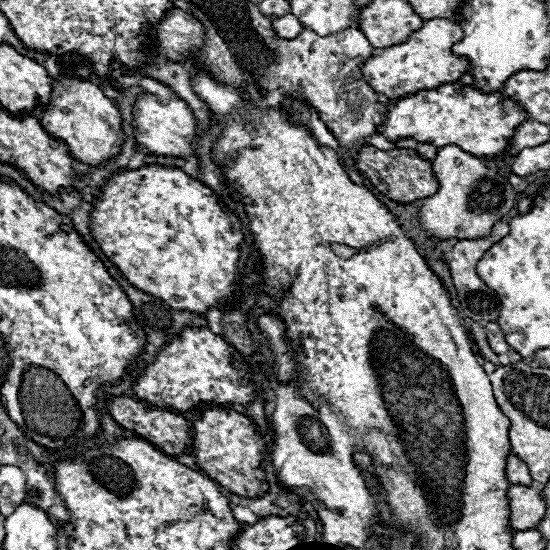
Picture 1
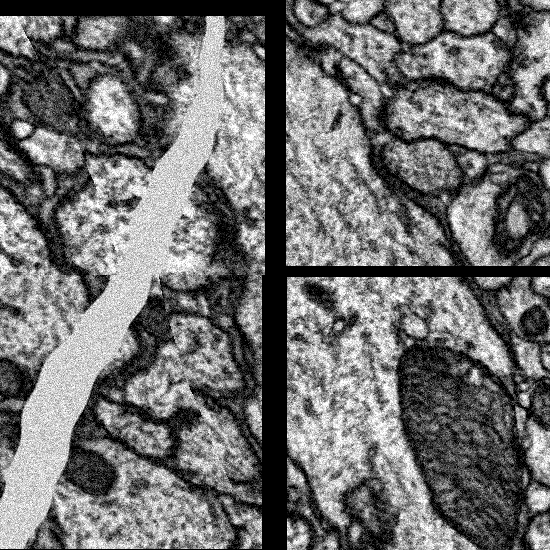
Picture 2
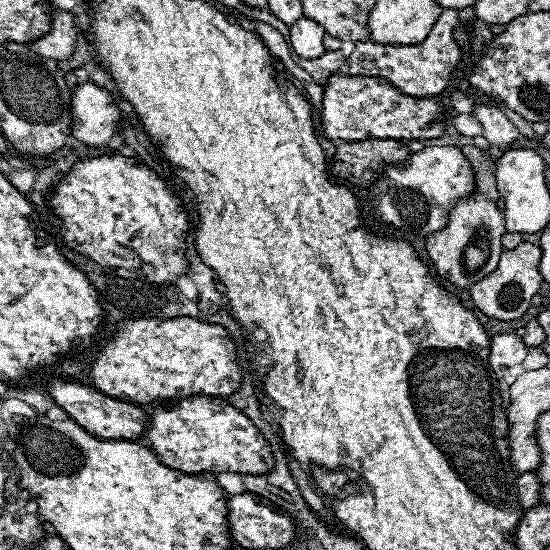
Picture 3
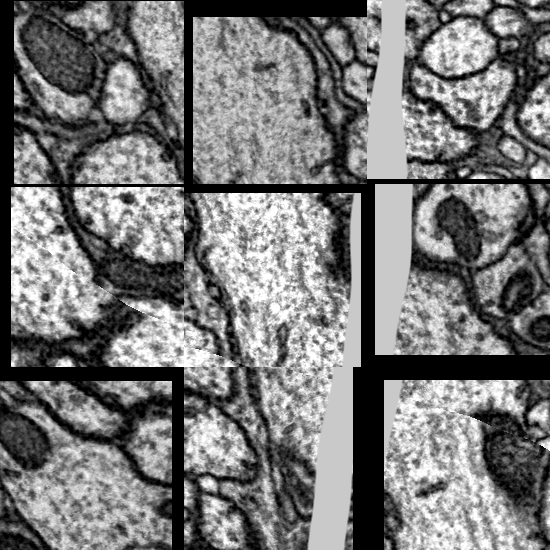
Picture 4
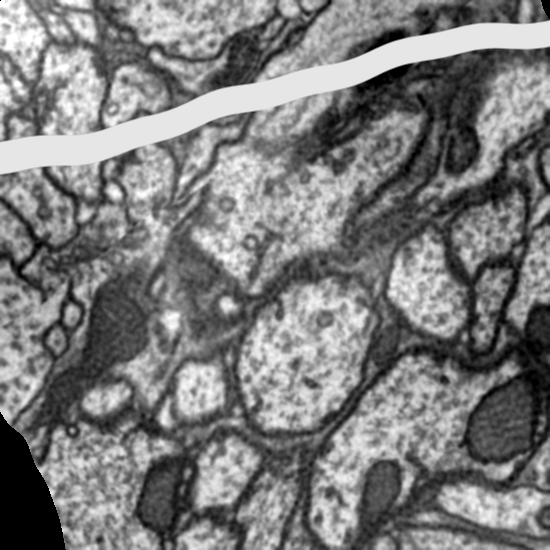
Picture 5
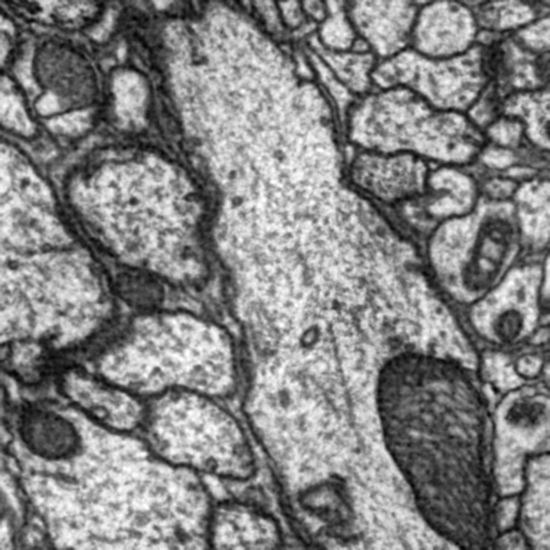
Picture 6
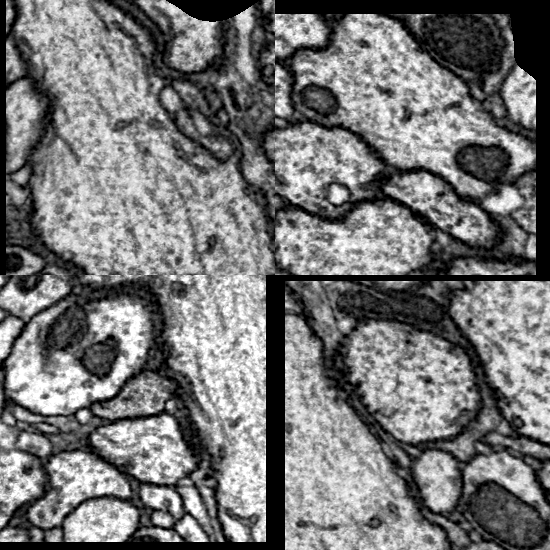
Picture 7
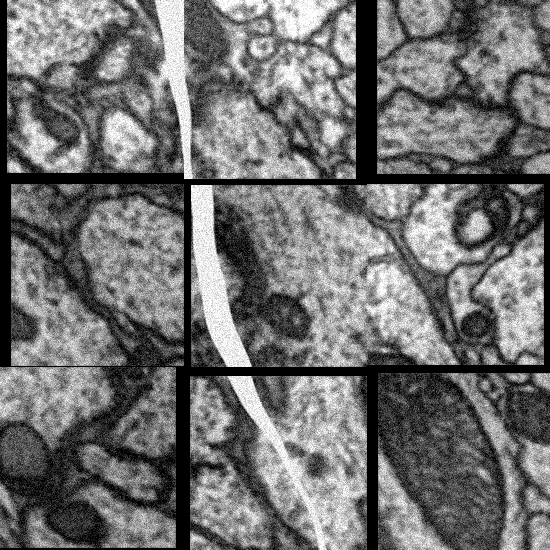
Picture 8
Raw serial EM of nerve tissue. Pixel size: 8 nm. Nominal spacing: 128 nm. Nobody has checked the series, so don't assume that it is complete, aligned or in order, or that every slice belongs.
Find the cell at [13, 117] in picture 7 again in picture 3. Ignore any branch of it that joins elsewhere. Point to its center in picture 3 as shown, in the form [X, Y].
[536, 391]

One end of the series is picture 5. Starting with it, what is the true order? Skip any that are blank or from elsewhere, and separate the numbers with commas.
5, 1, 8, 2, 6, 3, 4, 7

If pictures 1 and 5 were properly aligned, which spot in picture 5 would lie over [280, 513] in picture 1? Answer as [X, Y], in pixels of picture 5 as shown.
[531, 181]

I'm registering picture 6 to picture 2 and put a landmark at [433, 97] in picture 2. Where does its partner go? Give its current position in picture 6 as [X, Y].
[411, 112]

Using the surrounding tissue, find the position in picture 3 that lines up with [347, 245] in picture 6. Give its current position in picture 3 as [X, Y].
[342, 236]

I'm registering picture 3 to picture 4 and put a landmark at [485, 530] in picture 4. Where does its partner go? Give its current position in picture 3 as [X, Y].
[440, 476]

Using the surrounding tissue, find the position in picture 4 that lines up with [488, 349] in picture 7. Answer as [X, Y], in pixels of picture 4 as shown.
[46, 212]

